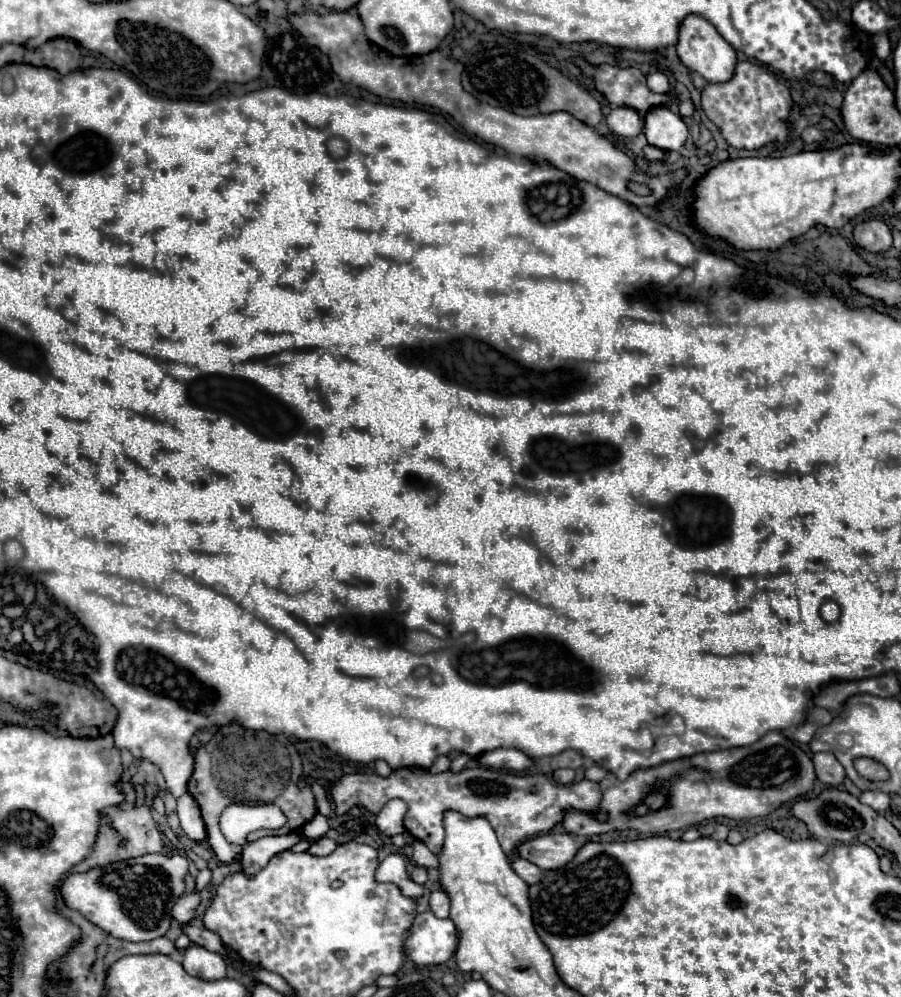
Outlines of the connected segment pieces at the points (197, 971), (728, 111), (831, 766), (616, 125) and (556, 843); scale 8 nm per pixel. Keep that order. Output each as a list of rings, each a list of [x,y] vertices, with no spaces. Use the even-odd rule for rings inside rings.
[[[196,944],[186,948],[182,966],[190,976],[198,976],[204,980],[220,980],[226,976],[226,960],[220,954]]]
[[[738,62],[734,78],[726,84],[706,84],[702,88],[700,106],[716,124],[722,138],[738,150],[758,150],[770,142],[788,140],[788,118],[794,106],[790,90],[776,80],[772,72],[754,62]],[[730,104],[730,106],[728,106]]]
[[[818,752],[814,754],[814,766],[816,766],[816,776],[820,782],[824,782],[826,786],[840,786],[846,778],[844,766],[836,760],[834,754],[830,752]]]
[[[612,110],[606,116],[606,126],[616,136],[624,136],[624,138],[634,138],[642,130],[640,128],[640,118],[634,110]]]
[[[566,832],[544,834],[520,844],[518,854],[542,870],[556,870],[568,864],[572,856],[576,856],[578,844],[574,840],[574,854],[572,854],[572,838],[574,836]]]

